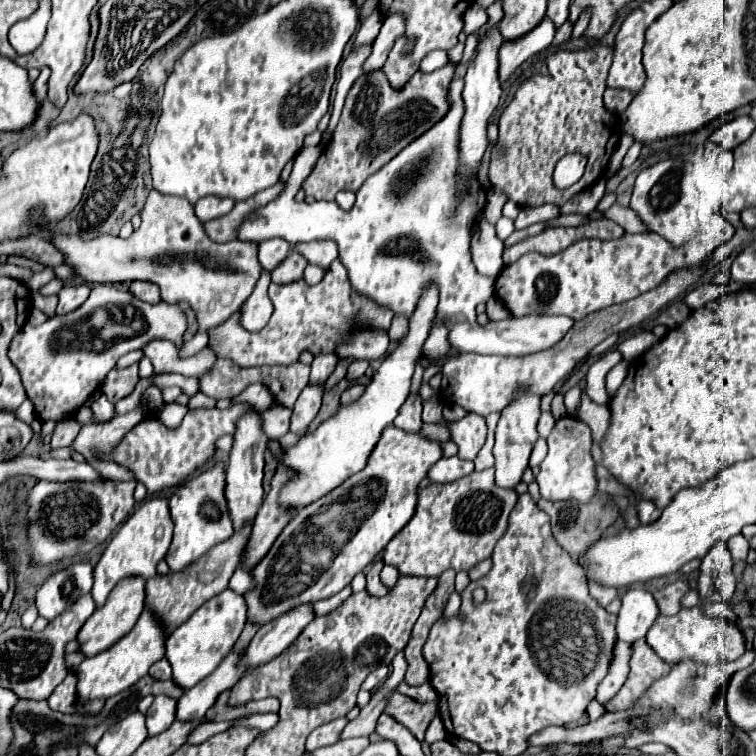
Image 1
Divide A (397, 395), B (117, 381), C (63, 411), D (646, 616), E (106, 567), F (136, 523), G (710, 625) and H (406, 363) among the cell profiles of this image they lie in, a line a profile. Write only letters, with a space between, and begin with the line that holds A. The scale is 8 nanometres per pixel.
A H
B
C
D
E F
G

